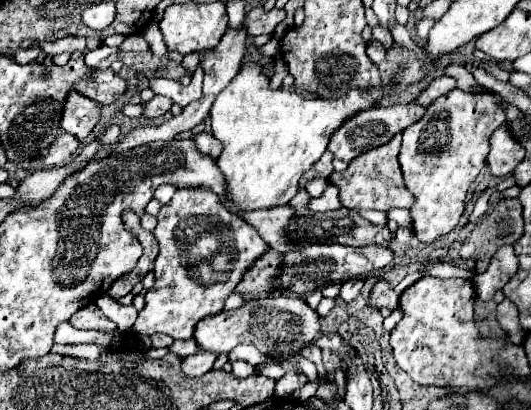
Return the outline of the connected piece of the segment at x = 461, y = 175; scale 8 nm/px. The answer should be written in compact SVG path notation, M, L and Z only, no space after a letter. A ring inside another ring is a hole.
M452 89L448 95L434 99L420 121L404 129L404 141L398 155L404 181L414 193L416 203L410 209L414 235L430 243L446 235L464 213L466 191L486 163L488 139L494 129L506 121L504 101L496 93L466 93Z

